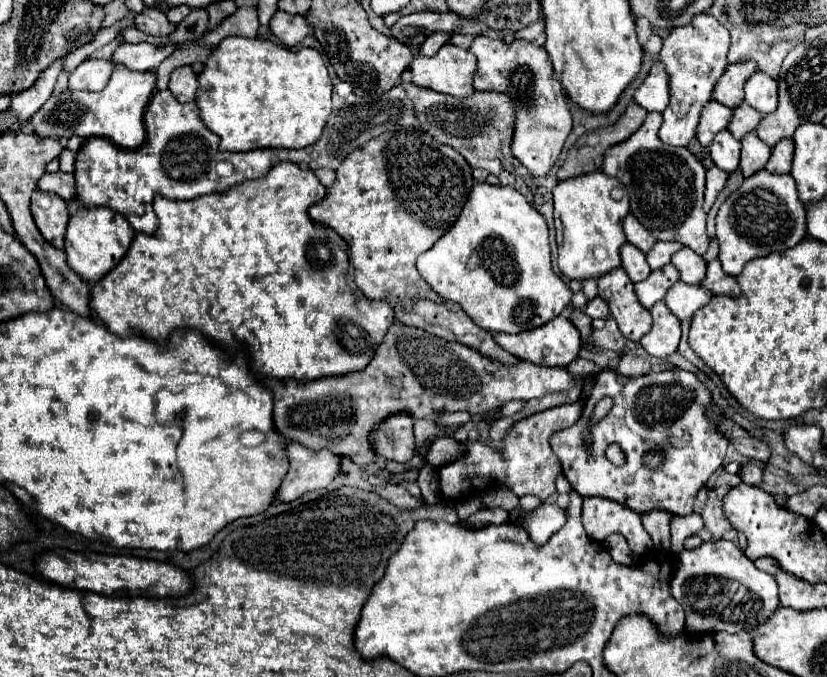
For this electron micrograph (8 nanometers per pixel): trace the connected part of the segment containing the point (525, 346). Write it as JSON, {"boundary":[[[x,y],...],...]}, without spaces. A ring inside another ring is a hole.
{"boundary":[[[557,316],[557,318],[549,320],[547,324],[543,324],[541,328],[535,328],[535,330],[529,330],[529,332],[495,334],[493,338],[509,354],[513,354],[513,356],[517,356],[521,360],[529,360],[533,364],[545,364],[545,366],[569,366],[579,356],[579,350],[581,350],[579,330],[565,316]]]}

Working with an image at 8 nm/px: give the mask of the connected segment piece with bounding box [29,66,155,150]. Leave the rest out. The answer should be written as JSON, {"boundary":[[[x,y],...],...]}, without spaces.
{"boundary":[[[115,66],[113,74],[101,92],[73,92],[67,90],[63,94],[53,94],[31,118],[29,124],[37,136],[51,138],[91,138],[103,136],[115,142],[121,148],[137,148],[145,140],[145,124],[143,114],[149,98],[155,90],[155,74],[153,72],[133,72],[123,66]]]}

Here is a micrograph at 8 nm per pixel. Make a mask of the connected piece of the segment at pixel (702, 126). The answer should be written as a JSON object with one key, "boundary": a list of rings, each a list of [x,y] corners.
{"boundary":[[[711,100],[705,110],[701,112],[701,122],[697,128],[697,140],[703,146],[709,146],[717,132],[725,130],[729,126],[729,118],[733,118],[733,110],[719,104],[717,100]]]}

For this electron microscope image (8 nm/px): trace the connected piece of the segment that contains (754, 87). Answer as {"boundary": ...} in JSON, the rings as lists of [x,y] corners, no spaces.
{"boundary":[[[755,72],[749,82],[745,82],[745,102],[763,116],[773,114],[773,110],[777,110],[777,82],[763,72]]]}

